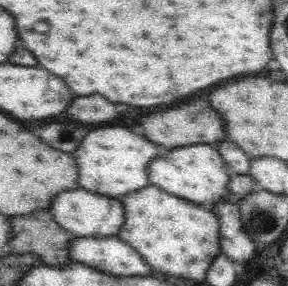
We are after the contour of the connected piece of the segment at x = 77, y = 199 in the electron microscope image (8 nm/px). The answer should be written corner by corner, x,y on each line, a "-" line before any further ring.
82,188
58,192
50,200
48,212
60,228
68,230
76,236
115,236
123,221
123,208
119,199
97,195
88,190
82,190

